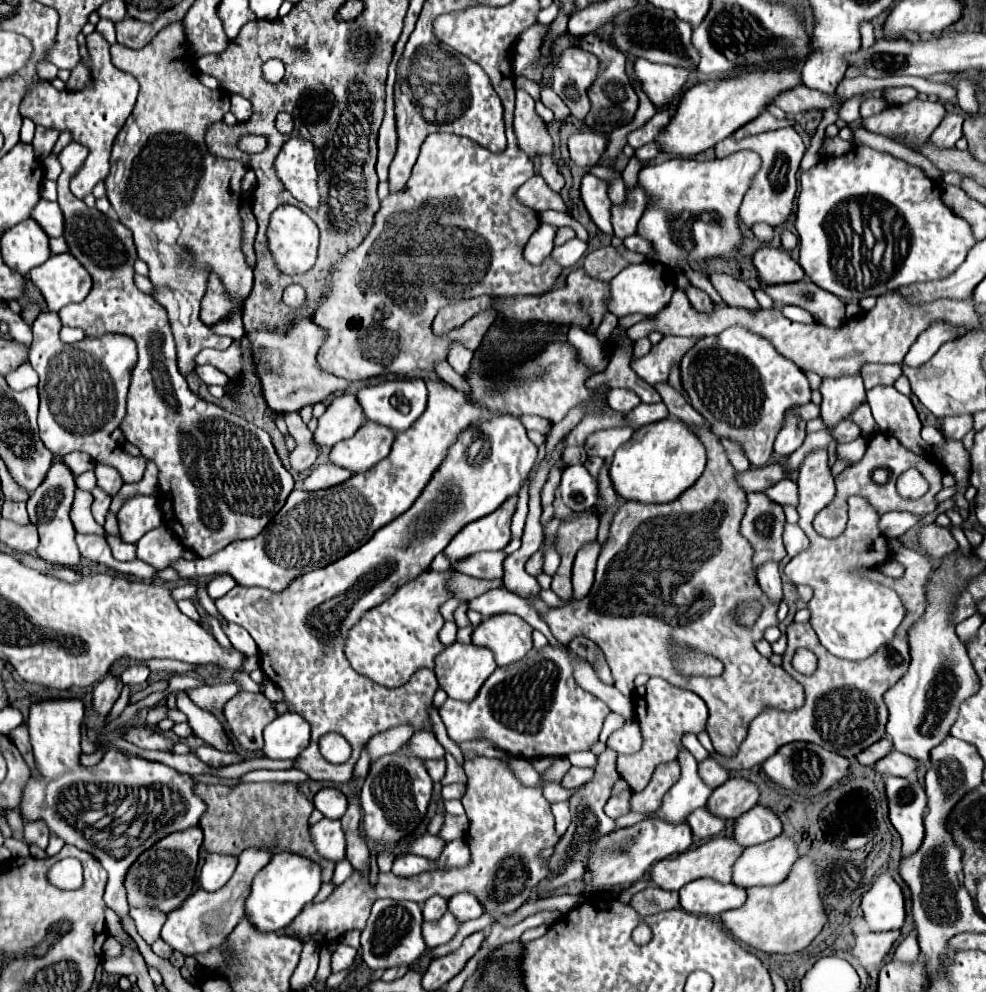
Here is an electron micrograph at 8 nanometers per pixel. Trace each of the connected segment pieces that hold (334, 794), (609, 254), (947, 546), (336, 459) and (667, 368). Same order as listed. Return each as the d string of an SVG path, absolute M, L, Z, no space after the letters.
M322 788L314 796L314 806L320 810L326 818L342 818L348 806L348 798L338 788Z
M606 246L606 248L590 252L584 258L582 266L590 278L610 282L618 272L622 272L628 266L628 262L612 246Z
M930 524L930 526L922 528L918 536L920 536L918 538L918 548L922 552L932 554L932 558L946 556L946 554L950 554L950 552L954 552L958 548L958 544L952 538L950 530L942 528L942 526L936 526L936 524Z
M366 420L364 426L350 440L338 442L330 452L330 462L348 468L350 472L364 472L388 456L396 432L378 422Z
M664 336L658 344L652 346L652 350L642 356L630 358L632 370L646 380L650 386L656 386L660 382L668 382L668 374L674 366L680 368L682 358L696 346L698 338L682 338L682 336Z

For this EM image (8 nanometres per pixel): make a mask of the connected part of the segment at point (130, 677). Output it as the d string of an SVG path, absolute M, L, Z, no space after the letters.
M132 666L122 672L122 682L124 684L142 684L142 682L146 682L148 674L150 674L150 670L146 666Z

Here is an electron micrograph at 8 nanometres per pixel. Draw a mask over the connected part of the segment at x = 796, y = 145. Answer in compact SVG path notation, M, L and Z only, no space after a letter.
M786 126L786 128L772 130L772 132L762 132L758 136L744 138L744 140L726 138L716 144L716 158L726 158L732 152L738 152L744 148L760 154L762 170L760 170L760 176L756 178L754 186L748 190L738 216L746 226L752 226L754 222L768 222L772 228L776 228L782 222L786 222L788 214L792 212L792 202L796 196L796 172L798 172L804 152L806 152L806 146L804 146L800 134L792 126Z

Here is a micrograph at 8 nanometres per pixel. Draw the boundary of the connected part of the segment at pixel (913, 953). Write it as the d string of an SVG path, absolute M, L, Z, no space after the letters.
M910 932L908 938L896 948L894 952L894 958L902 960L902 962L912 962L914 958L920 956L920 944L918 944L918 932Z

